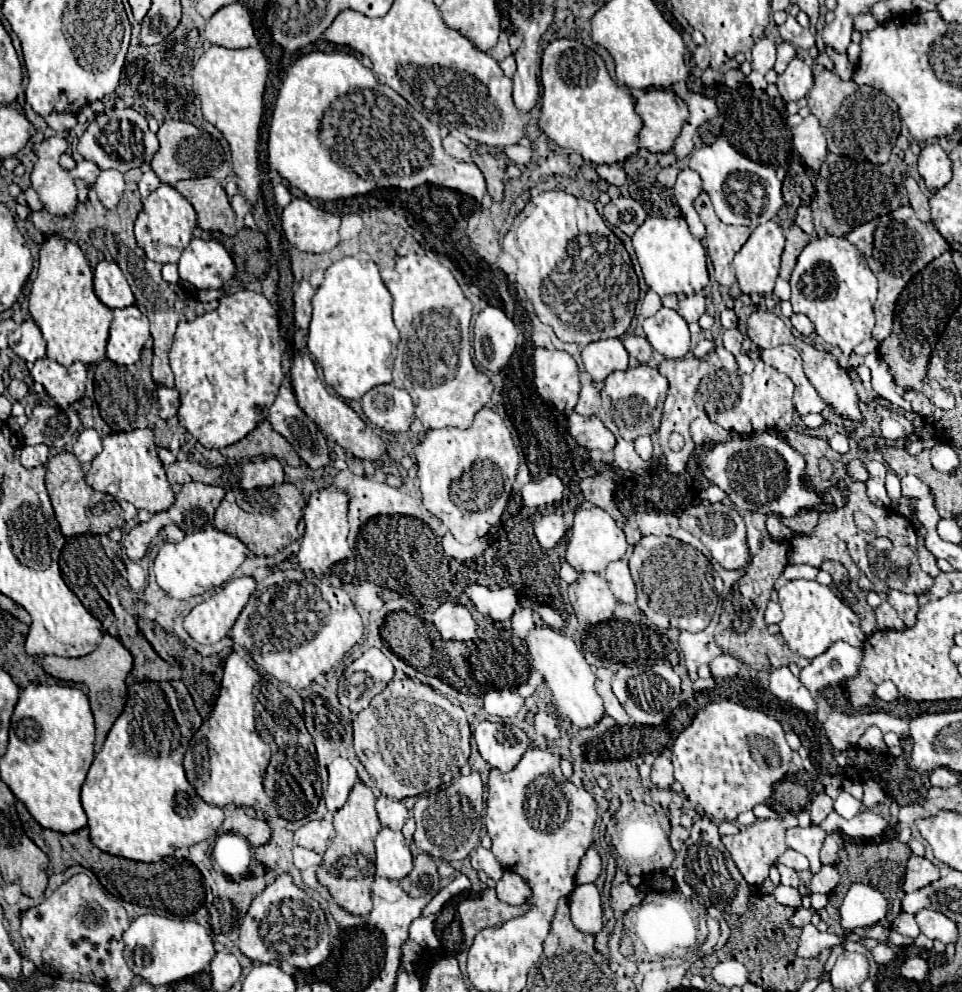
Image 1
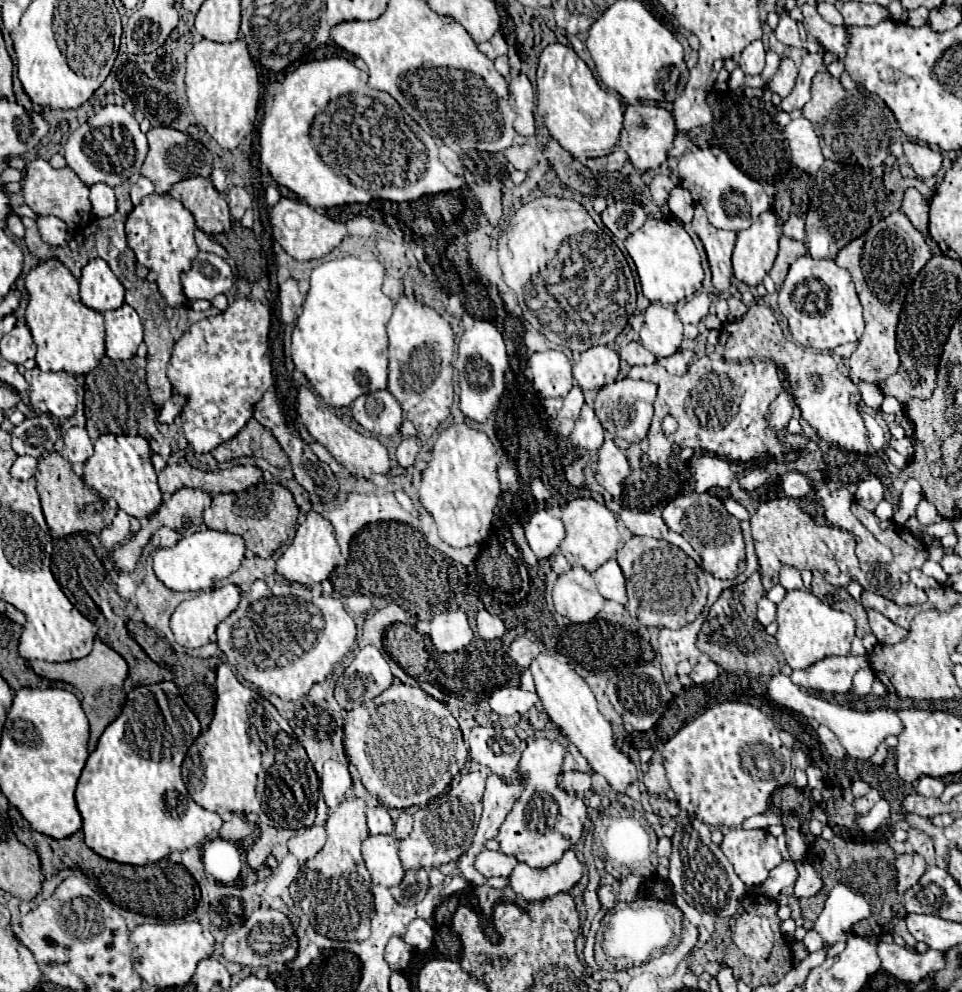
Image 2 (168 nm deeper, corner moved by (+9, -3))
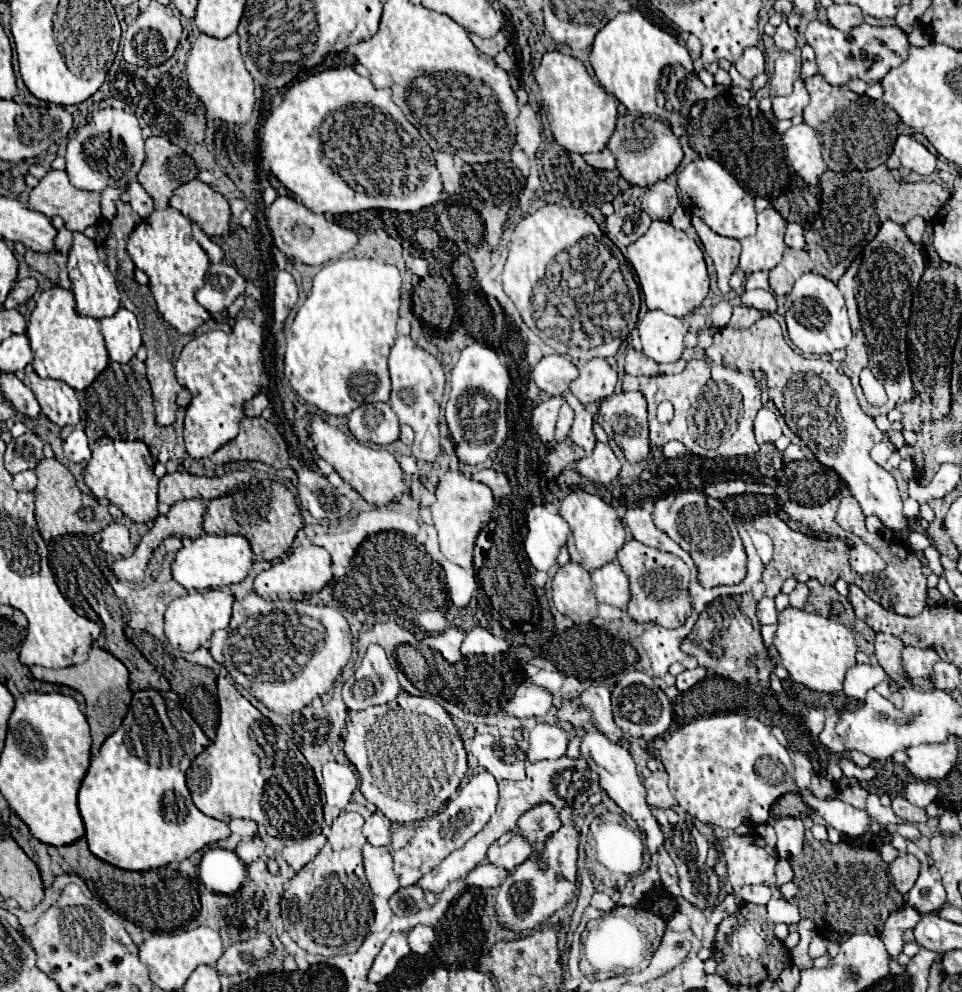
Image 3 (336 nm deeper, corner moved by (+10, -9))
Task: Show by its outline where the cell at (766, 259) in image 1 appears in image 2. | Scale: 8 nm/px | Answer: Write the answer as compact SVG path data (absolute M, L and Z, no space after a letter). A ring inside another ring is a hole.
M765 211L745 231L737 233L733 249L733 273L739 281L755 287L771 271L779 247L779 223L773 211Z

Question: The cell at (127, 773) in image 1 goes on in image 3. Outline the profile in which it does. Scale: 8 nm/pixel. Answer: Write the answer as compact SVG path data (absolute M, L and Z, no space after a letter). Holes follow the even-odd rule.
M146 691L134 693L122 725L102 743L98 755L92 759L78 791L78 807L84 819L90 851L98 859L128 871L148 871L170 861L182 861L196 851L228 837L228 825L204 815L192 803L190 791L186 787L184 769L180 765L172 765L170 761L168 735L162 729L160 717L154 711Z

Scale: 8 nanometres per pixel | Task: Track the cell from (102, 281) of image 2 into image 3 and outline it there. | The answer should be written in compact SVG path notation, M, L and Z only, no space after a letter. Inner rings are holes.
M74 233L74 243L68 255L68 273L72 281L72 291L76 297L76 311L80 315L88 315L94 319L112 317L120 307L120 293L116 287L116 279L106 267L106 263L96 253L96 243L82 233Z

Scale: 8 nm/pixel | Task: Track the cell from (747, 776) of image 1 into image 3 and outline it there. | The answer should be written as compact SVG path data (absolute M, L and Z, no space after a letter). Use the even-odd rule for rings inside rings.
M724 713L696 719L676 729L660 749L660 761L668 773L668 789L676 797L678 805L692 817L706 825L718 825L722 829L738 829L740 825L756 827L770 819L772 803L784 793L798 793L794 781L794 763L772 735L770 727L760 723L756 717L744 713Z

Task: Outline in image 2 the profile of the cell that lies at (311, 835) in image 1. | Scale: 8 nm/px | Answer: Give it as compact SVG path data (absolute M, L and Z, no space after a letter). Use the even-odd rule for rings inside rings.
M313 825L309 829L299 829L293 839L289 839L289 851L299 859L303 865L307 859L315 857L326 842L326 831L321 825Z

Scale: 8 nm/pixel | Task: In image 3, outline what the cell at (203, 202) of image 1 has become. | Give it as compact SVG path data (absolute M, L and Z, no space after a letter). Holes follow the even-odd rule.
M200 179L180 185L170 199L170 207L194 221L208 237L226 237L230 231L228 201Z

